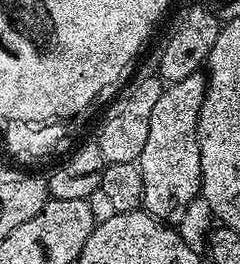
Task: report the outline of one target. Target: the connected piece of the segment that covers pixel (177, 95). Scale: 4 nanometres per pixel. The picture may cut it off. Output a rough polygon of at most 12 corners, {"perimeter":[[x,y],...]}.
{"perimeter":[[165,85],[138,165],[143,209],[177,215],[200,194],[196,133],[207,87]]}

